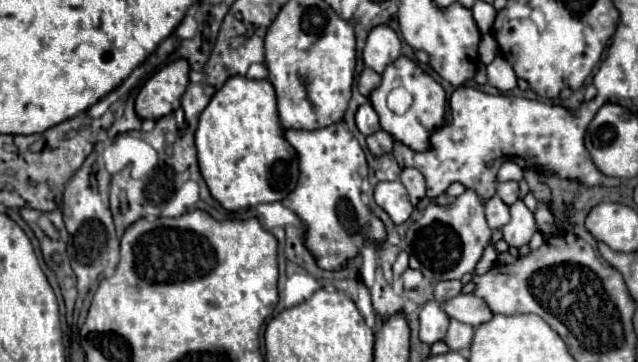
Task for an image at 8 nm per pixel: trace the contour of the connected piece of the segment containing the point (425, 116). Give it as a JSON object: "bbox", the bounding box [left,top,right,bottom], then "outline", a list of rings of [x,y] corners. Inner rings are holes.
{"bbox":[370,57,446,151],"outline":[[[398,57],[390,67],[386,67],[386,71],[382,73],[380,87],[376,87],[370,93],[370,103],[374,105],[374,109],[380,117],[382,129],[388,131],[396,141],[404,143],[406,147],[410,147],[414,151],[428,151],[432,133],[446,123],[446,91],[444,91],[444,87],[434,77],[430,77],[426,71],[422,71],[408,57]],[[394,87],[404,87],[404,93],[406,95],[409,93],[413,98],[411,107],[402,115],[396,115],[386,107],[386,95]]]}

